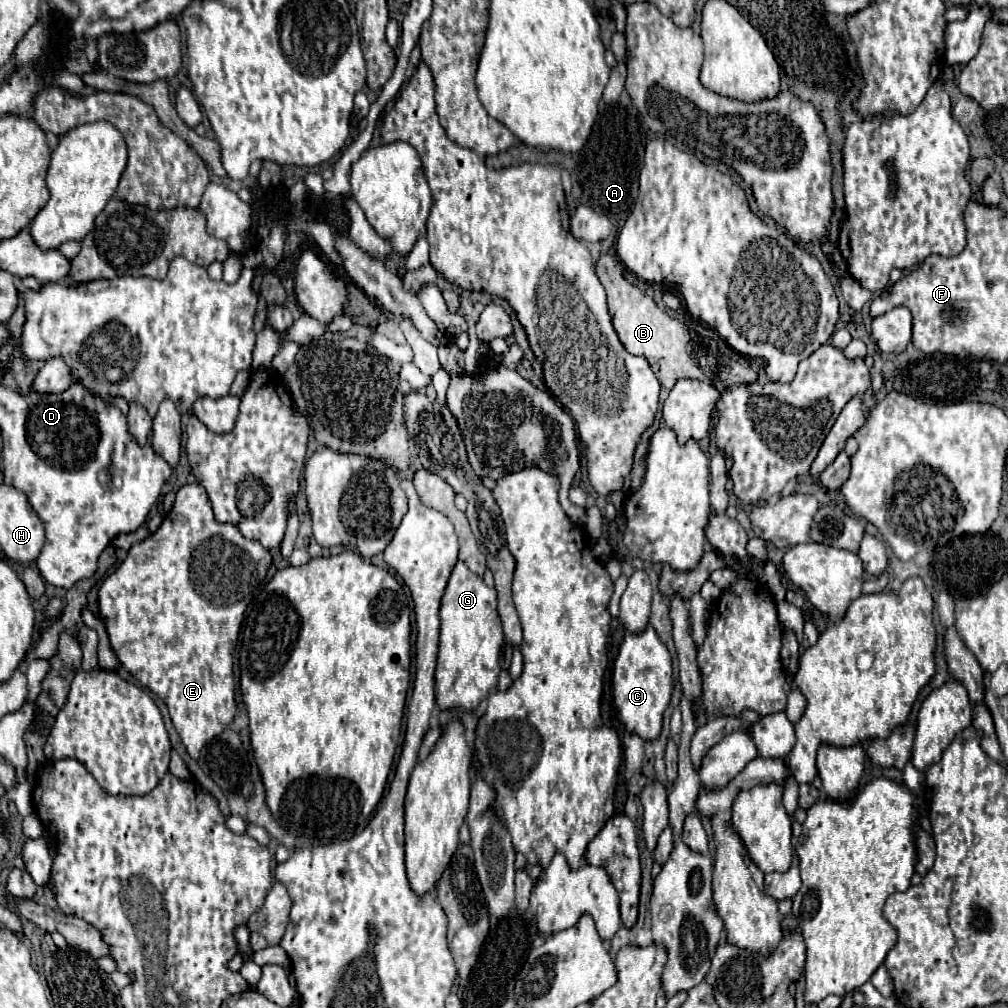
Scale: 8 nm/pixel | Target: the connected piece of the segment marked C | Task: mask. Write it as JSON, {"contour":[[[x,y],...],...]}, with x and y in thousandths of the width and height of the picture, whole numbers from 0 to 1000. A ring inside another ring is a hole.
{"contour":[[[642,620],[638,628],[622,630],[614,642],[614,650],[608,660],[608,693],[620,725],[630,727],[640,735],[652,733],[658,721],[658,707],[666,695],[666,686],[666,650],[662,642],[654,636],[650,624]]]}

